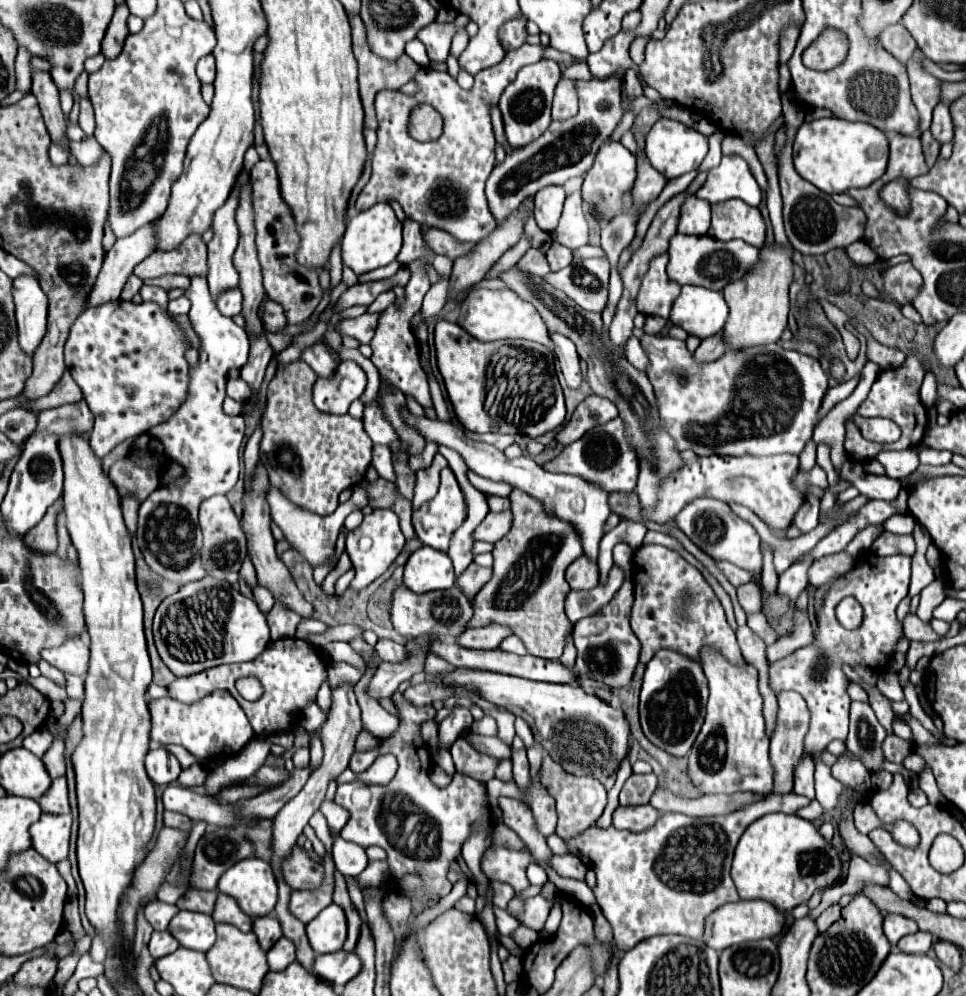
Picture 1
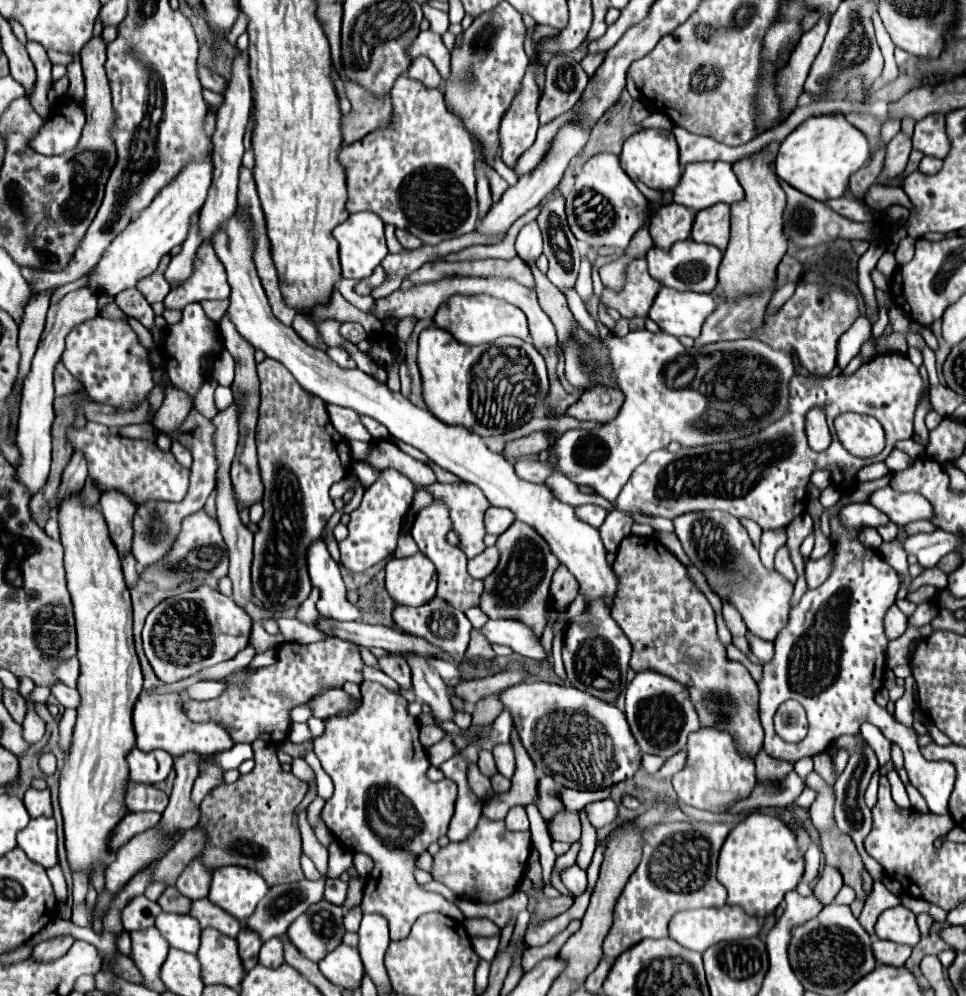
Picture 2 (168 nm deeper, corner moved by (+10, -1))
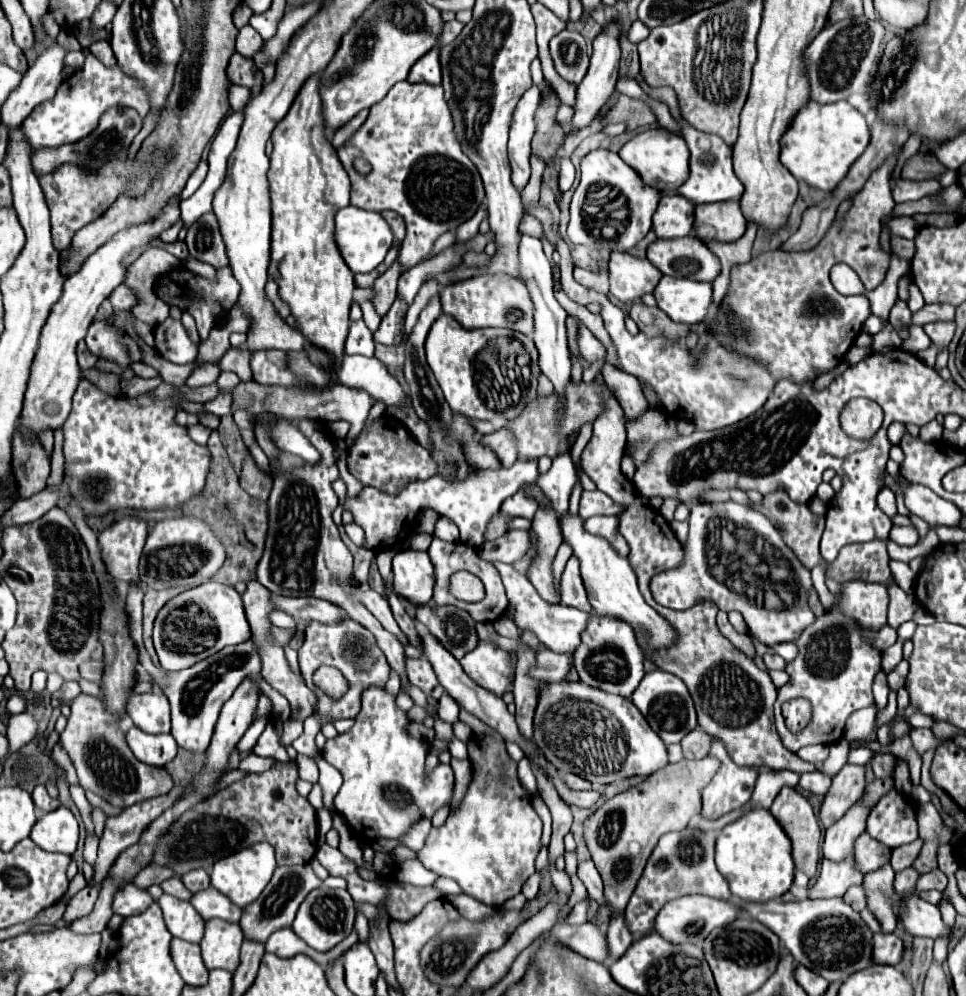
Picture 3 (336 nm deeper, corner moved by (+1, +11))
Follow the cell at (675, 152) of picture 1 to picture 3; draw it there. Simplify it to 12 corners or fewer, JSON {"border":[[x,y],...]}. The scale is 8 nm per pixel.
{"border":[[666,128],[636,134],[618,154],[648,186],[686,182],[688,146]]}

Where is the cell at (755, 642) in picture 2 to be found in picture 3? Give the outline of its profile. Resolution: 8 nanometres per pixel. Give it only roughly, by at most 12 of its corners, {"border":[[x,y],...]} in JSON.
{"border":[[792,642],[774,644],[772,650],[786,662],[794,660],[796,648]]}

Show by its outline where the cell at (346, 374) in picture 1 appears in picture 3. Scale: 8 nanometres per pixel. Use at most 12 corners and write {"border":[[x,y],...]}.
{"border":[[364,320],[350,322],[346,354],[374,356]]}

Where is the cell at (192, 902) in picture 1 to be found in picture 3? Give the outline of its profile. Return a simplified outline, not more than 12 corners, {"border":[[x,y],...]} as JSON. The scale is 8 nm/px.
{"border":[[180,878],[162,882],[166,894],[180,900],[190,900],[192,892]]}

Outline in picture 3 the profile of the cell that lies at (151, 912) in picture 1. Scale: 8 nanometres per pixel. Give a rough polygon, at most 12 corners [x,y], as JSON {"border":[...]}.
{"border":[[136,884],[114,896],[114,912],[128,918],[150,908],[154,898]]}

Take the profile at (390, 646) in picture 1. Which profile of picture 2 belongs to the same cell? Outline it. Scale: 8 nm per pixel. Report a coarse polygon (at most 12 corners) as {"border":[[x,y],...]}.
{"border":[[403,656],[379,658],[379,670],[401,688],[411,688],[411,670]]}

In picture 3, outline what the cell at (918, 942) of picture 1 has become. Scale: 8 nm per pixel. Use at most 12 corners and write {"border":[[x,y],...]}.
{"border":[[894,932],[874,934],[874,962],[898,966],[904,940]]}

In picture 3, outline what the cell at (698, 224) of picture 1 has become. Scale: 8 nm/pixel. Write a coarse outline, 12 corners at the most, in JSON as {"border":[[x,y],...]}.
{"border":[[664,194],[654,214],[658,238],[692,232],[694,208],[680,196]]}

